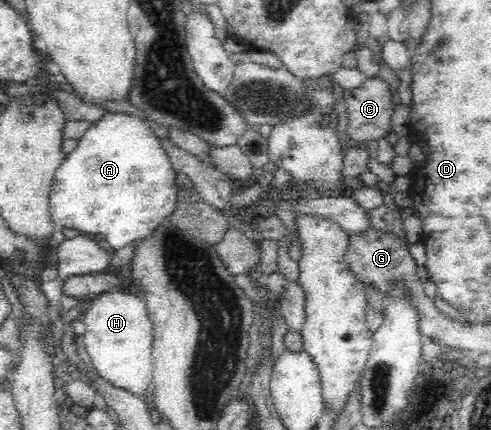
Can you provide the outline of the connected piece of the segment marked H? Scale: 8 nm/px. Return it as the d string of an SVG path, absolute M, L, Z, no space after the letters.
M122 291L105 292L79 318L86 326L84 347L97 373L124 392L143 396L153 378L153 325L144 297Z

